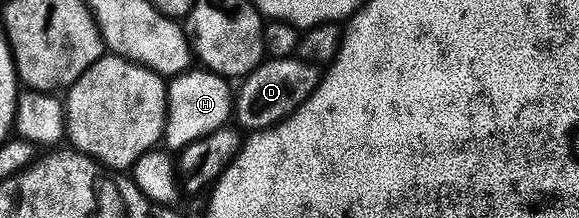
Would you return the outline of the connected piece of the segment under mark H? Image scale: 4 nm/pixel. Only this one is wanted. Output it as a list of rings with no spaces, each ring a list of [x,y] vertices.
[[[191,70],[173,77],[168,84],[166,134],[164,144],[171,153],[181,153],[190,144],[205,141],[215,132],[223,131],[236,112],[236,96],[230,92],[231,81],[209,70]]]

